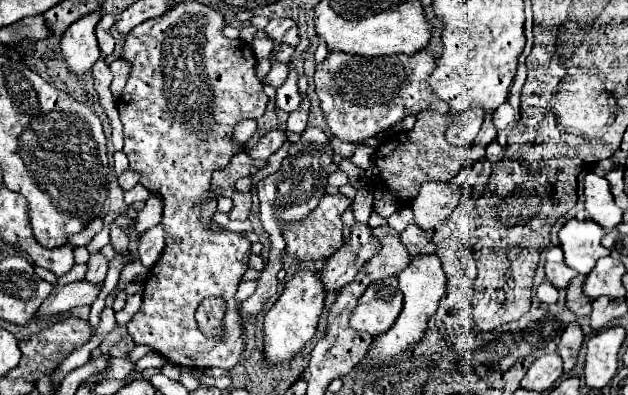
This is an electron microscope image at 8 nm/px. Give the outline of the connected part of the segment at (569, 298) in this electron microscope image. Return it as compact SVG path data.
M576 276L566 288L566 308L572 310L576 316L590 314L590 300L582 294L582 276Z

